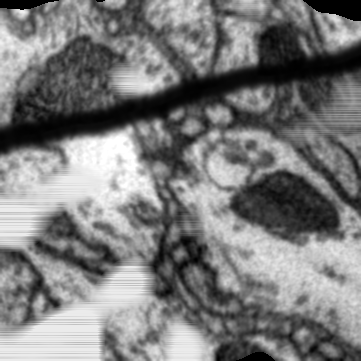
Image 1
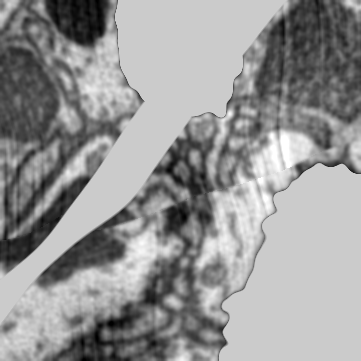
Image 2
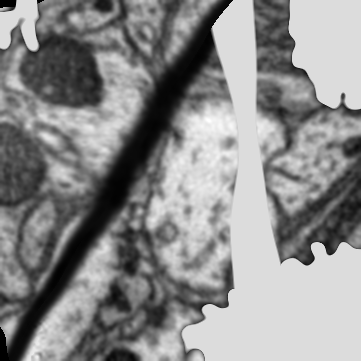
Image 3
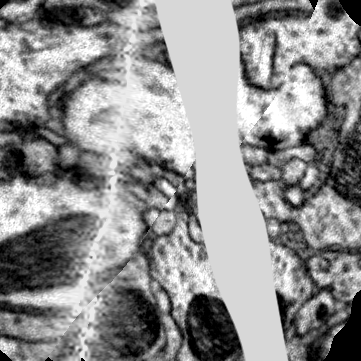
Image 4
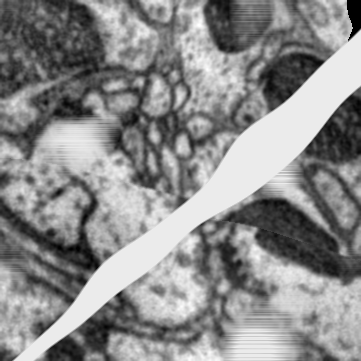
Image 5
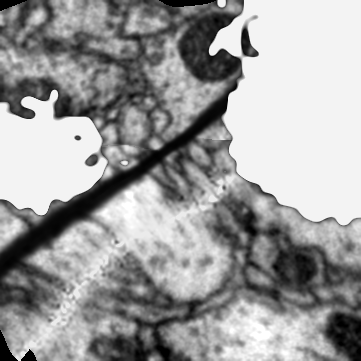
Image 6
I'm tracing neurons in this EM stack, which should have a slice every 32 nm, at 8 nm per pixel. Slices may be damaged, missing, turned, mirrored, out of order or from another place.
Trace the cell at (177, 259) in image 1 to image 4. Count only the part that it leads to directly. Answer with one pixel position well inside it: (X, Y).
(67, 157)

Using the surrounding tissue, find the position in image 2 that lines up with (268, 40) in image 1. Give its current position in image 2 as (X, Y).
(89, 1)

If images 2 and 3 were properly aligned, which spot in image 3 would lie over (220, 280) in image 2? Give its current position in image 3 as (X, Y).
(175, 238)

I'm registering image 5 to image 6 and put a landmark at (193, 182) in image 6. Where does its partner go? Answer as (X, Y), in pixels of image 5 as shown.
(166, 175)

